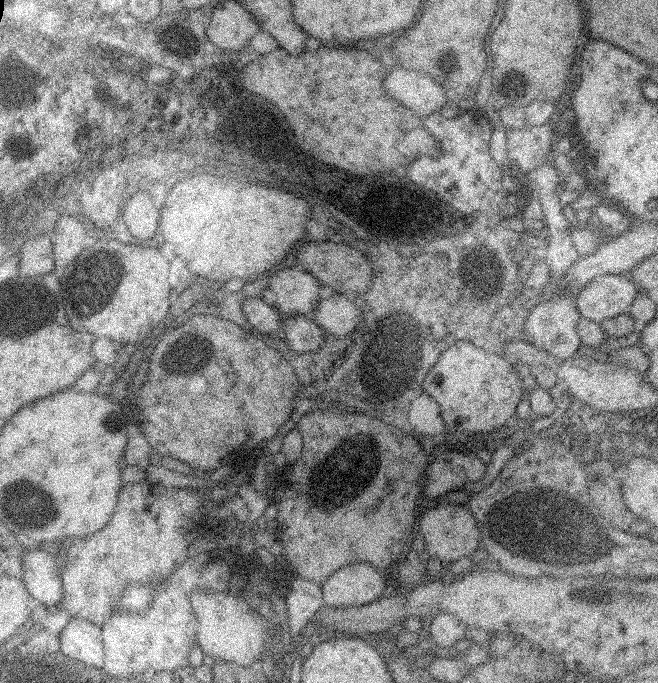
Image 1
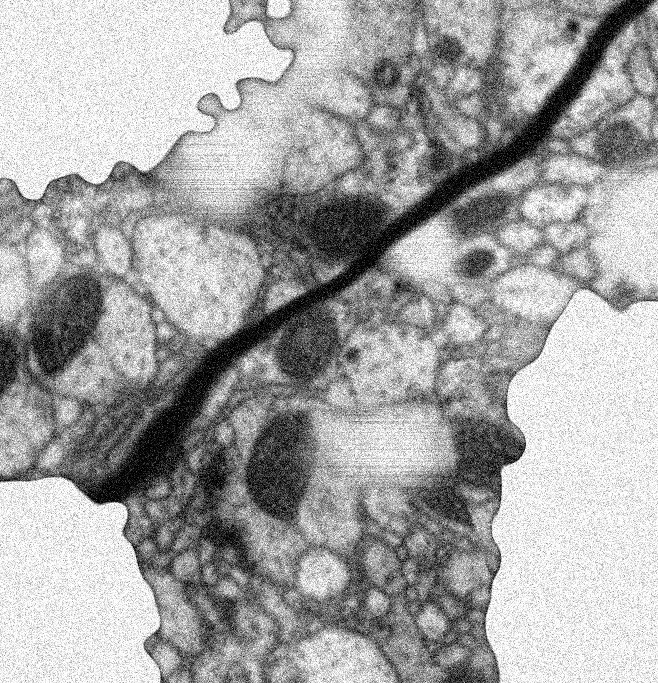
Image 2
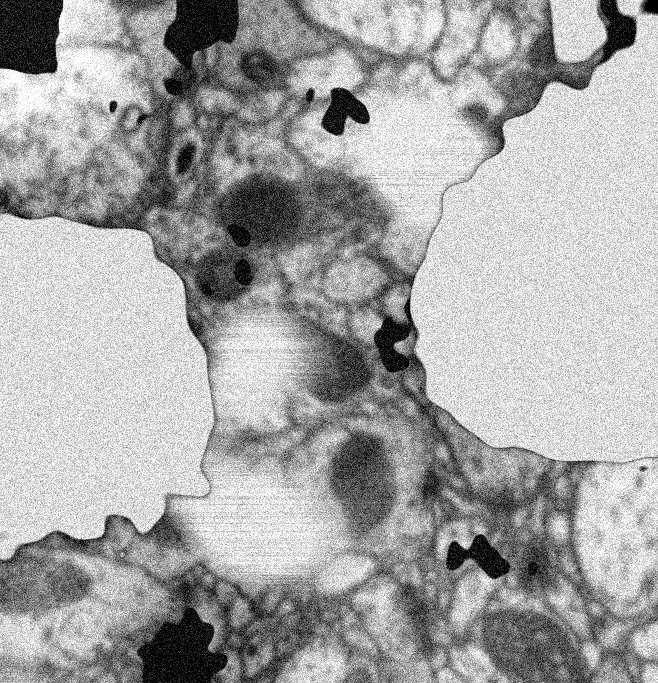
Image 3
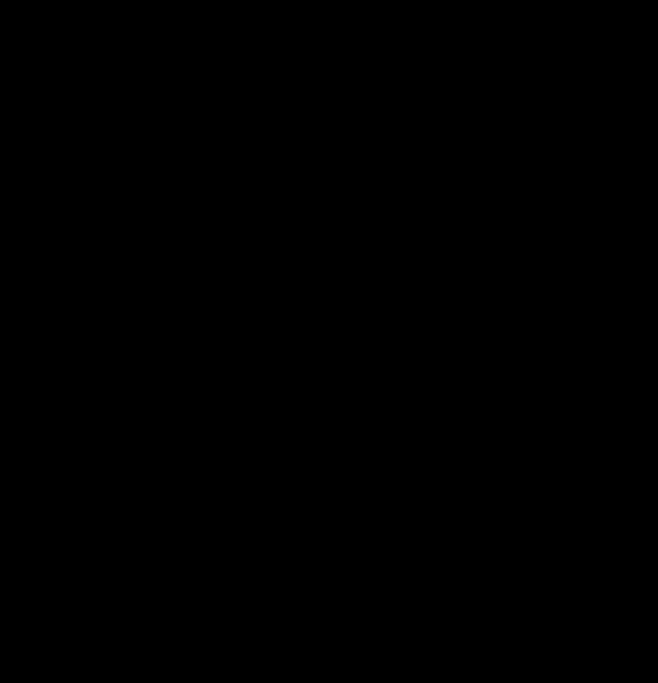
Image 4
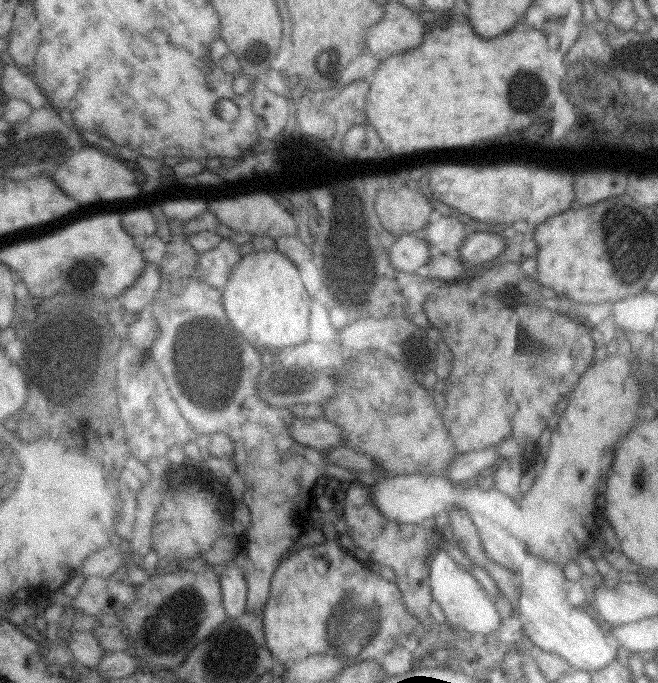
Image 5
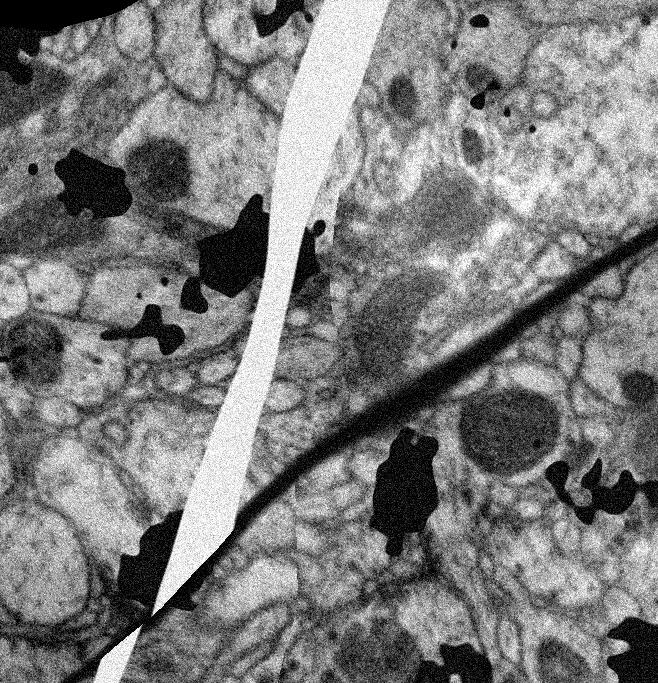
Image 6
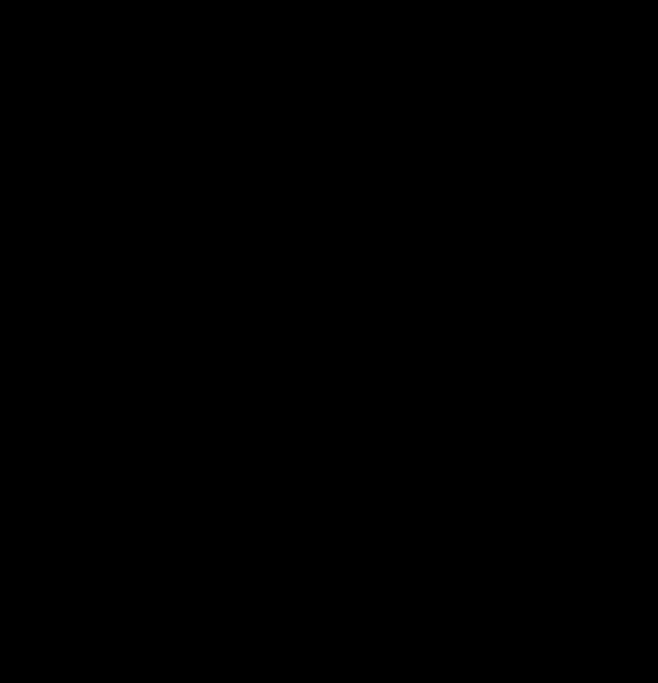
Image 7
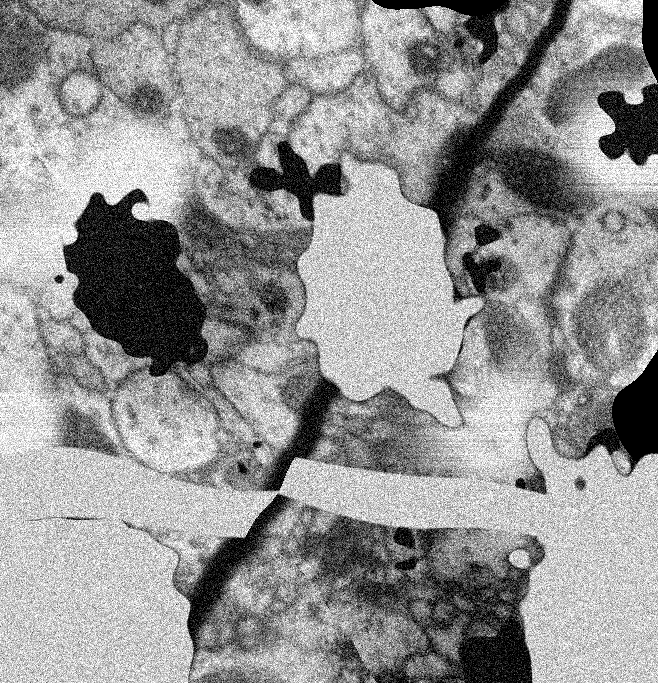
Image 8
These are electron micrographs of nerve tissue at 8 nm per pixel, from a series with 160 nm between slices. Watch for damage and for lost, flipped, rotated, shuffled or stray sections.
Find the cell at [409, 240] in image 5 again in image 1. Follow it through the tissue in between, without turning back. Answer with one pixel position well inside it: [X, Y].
[337, 317]

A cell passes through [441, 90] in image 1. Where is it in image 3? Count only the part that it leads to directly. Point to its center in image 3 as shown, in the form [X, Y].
[320, 78]

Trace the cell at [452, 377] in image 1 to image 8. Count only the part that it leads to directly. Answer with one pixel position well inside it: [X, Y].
[163, 423]

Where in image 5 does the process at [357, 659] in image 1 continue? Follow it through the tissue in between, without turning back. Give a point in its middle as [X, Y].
[346, 610]

